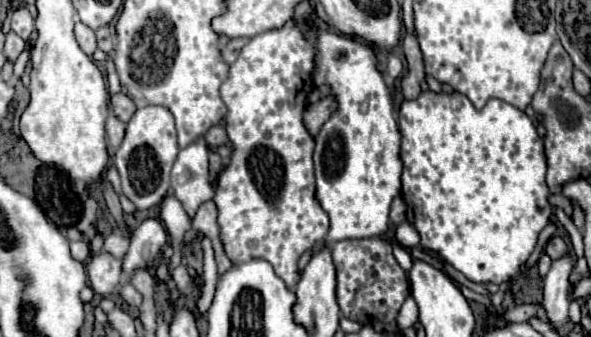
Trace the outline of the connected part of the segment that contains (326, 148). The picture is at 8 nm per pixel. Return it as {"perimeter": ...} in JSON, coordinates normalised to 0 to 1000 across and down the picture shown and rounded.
{"perimeter":[[[538,92],[538,163],[535,163],[535,205],[531,205],[531,246],[545,252],[555,246],[562,276],[572,294],[569,335],[545,371],[535,436],[531,436],[531,519],[535,519],[535,567],[531,585],[538,591],[541,614],[558,644],[558,685],[548,703],[552,727],[565,727],[579,709],[616,709],[636,703],[657,685],[657,632],[660,602],[670,579],[677,579],[680,543],[680,478],[673,472],[677,401],[667,347],[663,276],[650,246],[646,217],[636,205],[636,157],[626,134],[609,116],[582,110],[575,98]]]}

